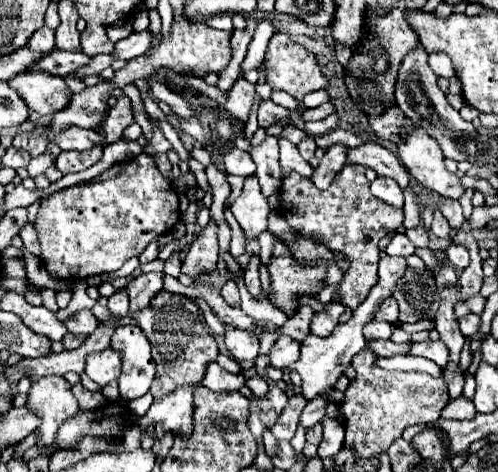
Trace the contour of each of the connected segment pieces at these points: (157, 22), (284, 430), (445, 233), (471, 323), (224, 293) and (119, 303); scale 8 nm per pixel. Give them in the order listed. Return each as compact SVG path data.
M151 9L149 11L149 17L151 17L151 25L149 25L149 29L153 29L153 45L157 45L157 41L161 41L161 17L159 17L159 13L155 11L155 9Z
M302 395L289 399L287 407L279 415L275 427L271 429L271 433L275 435L277 441L291 441L291 437L295 435L295 429L299 425L299 415L307 403L308 401Z
M435 211L435 217L433 217L433 225L431 225L431 231L441 237L441 239L449 239L449 233L451 233L451 227L447 225L447 219L443 217L441 211Z
M469 313L469 315L465 315L465 317L459 319L459 331L461 331L465 337L475 335L477 329L479 329L479 325L481 325L481 319L479 319L479 315L475 315L475 313Z
M227 281L221 289L221 297L231 305L231 307L239 307L239 291L237 291L237 285L235 281Z
M117 291L115 295L109 297L109 311L117 313L117 315L127 315L127 311L129 311L127 291Z

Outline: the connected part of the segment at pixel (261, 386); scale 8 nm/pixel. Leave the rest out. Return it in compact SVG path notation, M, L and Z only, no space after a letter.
M257 375L246 381L245 385L251 389L251 391L257 397L265 397L267 391L269 391L269 385Z

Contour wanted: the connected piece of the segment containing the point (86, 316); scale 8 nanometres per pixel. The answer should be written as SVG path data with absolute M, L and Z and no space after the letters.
M81 309L81 311L73 313L69 319L65 319L63 325L73 335L91 335L97 327L97 319L93 317L93 313L89 309Z

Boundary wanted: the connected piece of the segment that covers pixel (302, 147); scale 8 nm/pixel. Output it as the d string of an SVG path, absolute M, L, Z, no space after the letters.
M307 137L307 139L303 139L301 143L297 143L297 149L299 149L299 153L301 153L301 157L303 157L305 161L311 161L311 159L315 157L317 145L315 145L315 141L313 141L311 137Z

